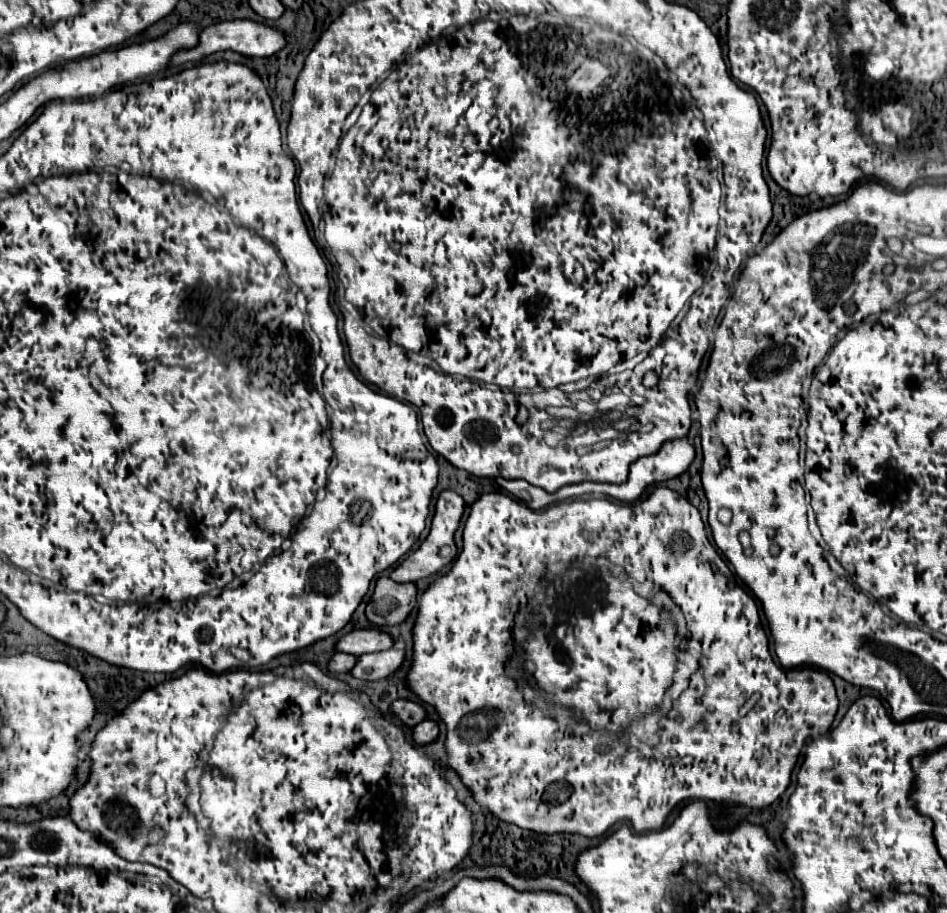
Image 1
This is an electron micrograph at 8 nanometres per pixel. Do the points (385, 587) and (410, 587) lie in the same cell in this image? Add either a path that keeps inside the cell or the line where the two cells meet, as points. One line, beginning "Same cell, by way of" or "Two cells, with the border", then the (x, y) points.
Same cell, by way of (398, 592)

